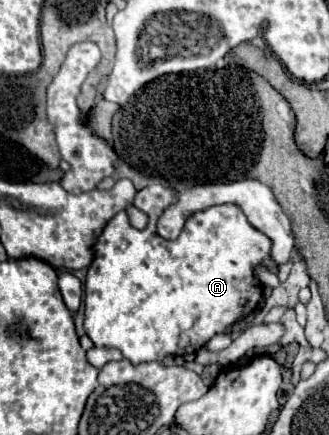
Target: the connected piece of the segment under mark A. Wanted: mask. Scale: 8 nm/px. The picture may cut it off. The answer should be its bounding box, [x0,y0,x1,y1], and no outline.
[85,183,277,365]

